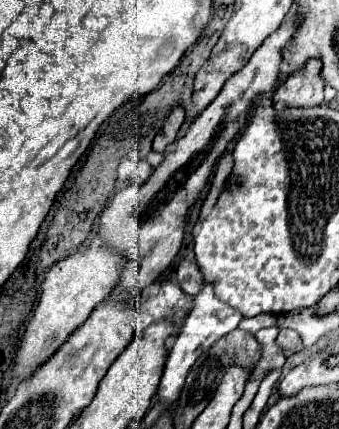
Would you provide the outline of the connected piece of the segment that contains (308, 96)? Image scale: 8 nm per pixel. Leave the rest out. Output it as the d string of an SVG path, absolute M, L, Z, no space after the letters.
M311 59L307 67L291 73L273 95L273 101L283 101L287 107L317 107L323 103L323 79L319 79L321 63Z

